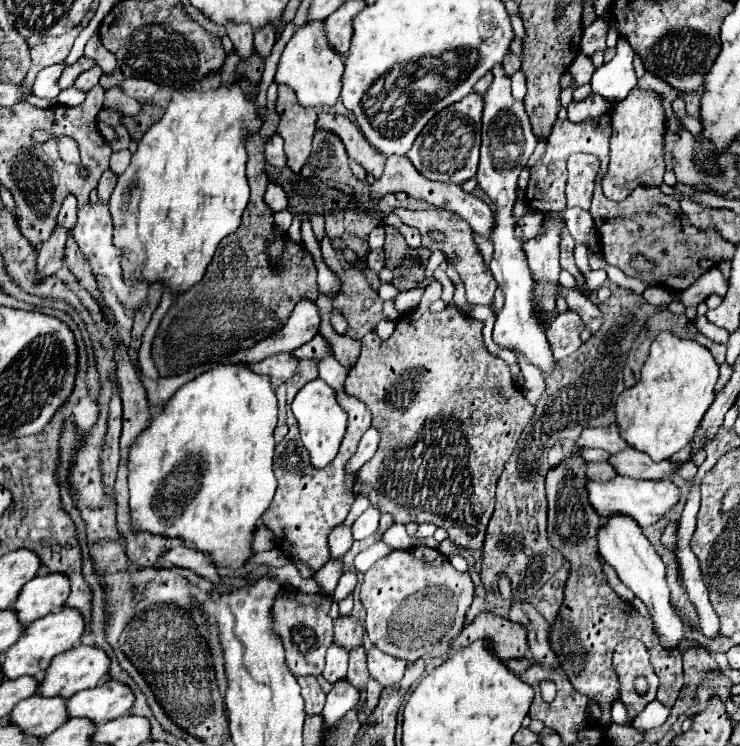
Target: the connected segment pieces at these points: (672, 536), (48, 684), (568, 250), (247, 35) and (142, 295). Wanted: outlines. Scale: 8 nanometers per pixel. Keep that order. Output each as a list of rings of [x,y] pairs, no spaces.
[[[669,522],[663,530],[663,546],[669,548],[671,552],[675,552],[675,548],[677,548],[677,530],[679,530],[677,522]]]
[[[75,646],[61,656],[55,656],[39,682],[37,694],[71,698],[73,694],[93,688],[105,680],[109,658],[95,646]]]
[[[563,228],[561,231],[561,242],[560,242],[560,265],[563,270],[567,270],[567,272],[571,272],[575,278],[577,278],[577,282],[581,284],[581,286],[585,286],[585,280],[583,280],[583,276],[581,276],[581,272],[579,272],[579,268],[573,264],[573,249],[575,247],[575,241],[571,237],[569,231],[566,228]]]
[[[229,24],[227,36],[233,42],[235,52],[247,60],[253,54],[253,28],[249,24]]]
[[[87,204],[81,209],[78,209],[77,226],[75,226],[75,242],[79,244],[81,252],[85,254],[85,258],[89,260],[91,268],[93,268],[93,274],[103,274],[109,278],[113,290],[117,292],[117,296],[131,308],[139,308],[145,298],[147,298],[147,286],[145,282],[143,284],[137,284],[137,288],[129,288],[129,284],[125,284],[123,276],[121,276],[121,264],[119,264],[119,252],[117,248],[113,246],[113,222],[111,222],[111,216],[109,216],[109,208],[107,206],[101,206],[101,204]]]

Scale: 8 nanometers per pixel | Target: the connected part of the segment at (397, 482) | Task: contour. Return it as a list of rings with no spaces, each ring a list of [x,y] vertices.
[[[433,282],[431,286],[427,286],[427,290],[421,298],[421,304],[397,322],[397,328],[395,328],[395,332],[389,340],[381,340],[375,332],[367,332],[361,338],[361,354],[359,354],[357,362],[353,364],[353,368],[347,374],[345,392],[351,394],[351,396],[357,396],[359,400],[363,400],[367,404],[367,408],[373,414],[373,428],[379,430],[381,440],[379,440],[379,448],[377,448],[375,456],[367,464],[363,464],[363,468],[357,472],[357,486],[353,486],[353,494],[367,496],[371,506],[377,506],[377,510],[381,514],[391,514],[397,524],[409,524],[409,522],[425,524],[425,522],[431,522],[435,526],[441,526],[455,546],[467,546],[467,548],[473,548],[473,550],[481,550],[483,540],[485,540],[485,530],[487,530],[489,518],[493,514],[497,478],[501,476],[503,466],[505,466],[507,458],[511,456],[511,452],[517,444],[517,438],[521,436],[523,428],[527,426],[529,418],[533,416],[533,406],[525,400],[523,392],[515,390],[509,364],[487,352],[487,348],[483,344],[483,336],[481,336],[483,322],[475,320],[471,316],[461,316],[457,310],[443,310],[443,312],[437,312],[437,314],[429,312],[429,304],[433,300],[439,300],[439,298],[441,298],[441,284]]]

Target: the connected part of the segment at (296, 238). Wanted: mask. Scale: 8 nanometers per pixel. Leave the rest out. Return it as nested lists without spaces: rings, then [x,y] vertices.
[[[297,218],[293,220],[291,228],[287,230],[287,238],[289,238],[291,242],[295,242],[301,250],[305,250],[305,244],[303,244],[303,240],[301,240],[301,224],[299,224],[299,220],[297,220]]]

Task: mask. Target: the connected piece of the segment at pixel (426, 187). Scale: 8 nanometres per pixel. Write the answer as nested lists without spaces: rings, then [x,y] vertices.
[[[389,156],[389,158],[387,158],[387,164],[385,164],[383,176],[377,178],[377,180],[369,186],[369,196],[371,196],[373,204],[377,204],[385,194],[391,194],[391,192],[393,192],[393,194],[395,194],[395,192],[405,192],[407,196],[411,196],[411,198],[415,198],[415,200],[421,200],[421,202],[427,202],[427,204],[431,204],[433,208],[451,210],[451,212],[455,212],[457,216],[461,216],[463,220],[467,220],[467,222],[471,224],[471,228],[473,228],[477,234],[489,236],[489,232],[493,230],[493,212],[491,212],[491,208],[489,208],[483,200],[479,200],[477,196],[471,198],[471,194],[463,192],[461,186],[423,178],[423,176],[413,168],[413,164],[407,160],[407,156]]]

